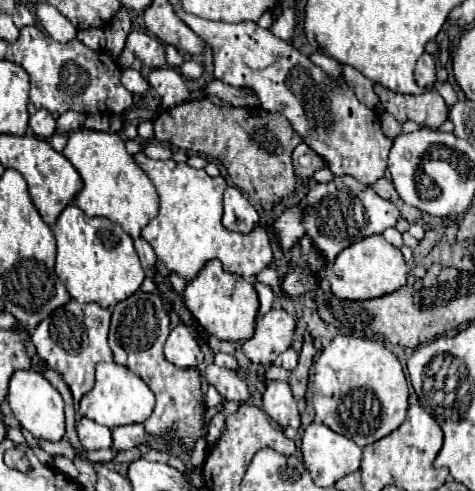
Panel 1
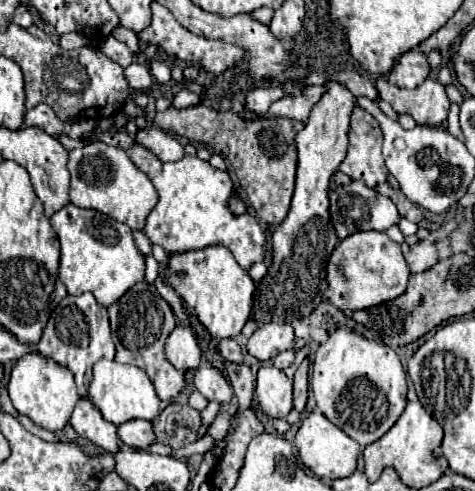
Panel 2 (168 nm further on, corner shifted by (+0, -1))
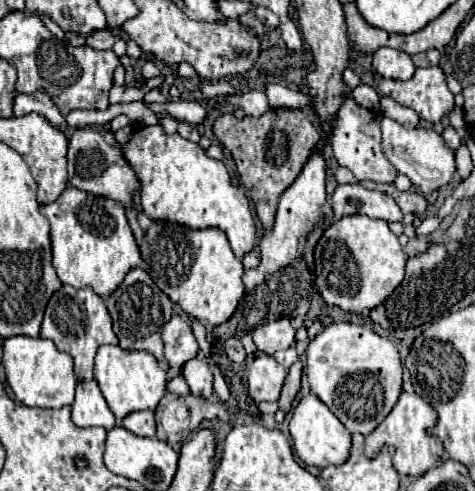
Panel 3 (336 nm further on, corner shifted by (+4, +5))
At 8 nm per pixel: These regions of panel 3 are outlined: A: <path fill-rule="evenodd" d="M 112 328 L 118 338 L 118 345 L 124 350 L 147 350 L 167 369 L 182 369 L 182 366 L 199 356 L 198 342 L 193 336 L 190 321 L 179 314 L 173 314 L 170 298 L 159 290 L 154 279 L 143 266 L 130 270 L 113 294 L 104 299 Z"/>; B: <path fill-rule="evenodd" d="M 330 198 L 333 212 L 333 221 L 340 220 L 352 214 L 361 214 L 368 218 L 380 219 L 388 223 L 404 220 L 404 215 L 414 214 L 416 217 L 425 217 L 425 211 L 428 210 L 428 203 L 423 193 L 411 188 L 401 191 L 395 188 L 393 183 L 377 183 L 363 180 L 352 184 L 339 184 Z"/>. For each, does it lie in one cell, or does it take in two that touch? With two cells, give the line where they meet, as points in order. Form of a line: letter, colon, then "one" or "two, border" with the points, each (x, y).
A: two, border (173, 314), (164, 324), (161, 332), (163, 360), (165, 363)
B: two, border (359, 183), (369, 189), (386, 193), (404, 214)

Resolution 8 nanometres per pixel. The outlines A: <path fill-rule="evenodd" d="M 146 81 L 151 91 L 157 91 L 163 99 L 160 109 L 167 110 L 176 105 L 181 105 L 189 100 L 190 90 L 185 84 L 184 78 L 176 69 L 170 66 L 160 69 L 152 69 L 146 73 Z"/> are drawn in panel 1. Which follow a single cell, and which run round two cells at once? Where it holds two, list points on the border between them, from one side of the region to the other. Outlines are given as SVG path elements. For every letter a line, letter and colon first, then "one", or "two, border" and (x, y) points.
A: one

